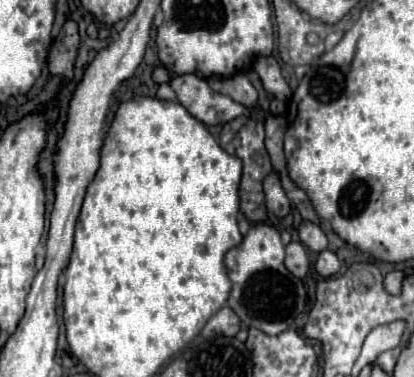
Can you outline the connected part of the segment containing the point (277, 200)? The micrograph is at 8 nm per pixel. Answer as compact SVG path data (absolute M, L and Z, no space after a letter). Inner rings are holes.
M270 172L270 176L266 176L264 194L266 194L268 212L276 214L278 218L282 218L290 212L290 200L288 200L288 196L286 196L282 184L280 184L280 174L278 172Z

